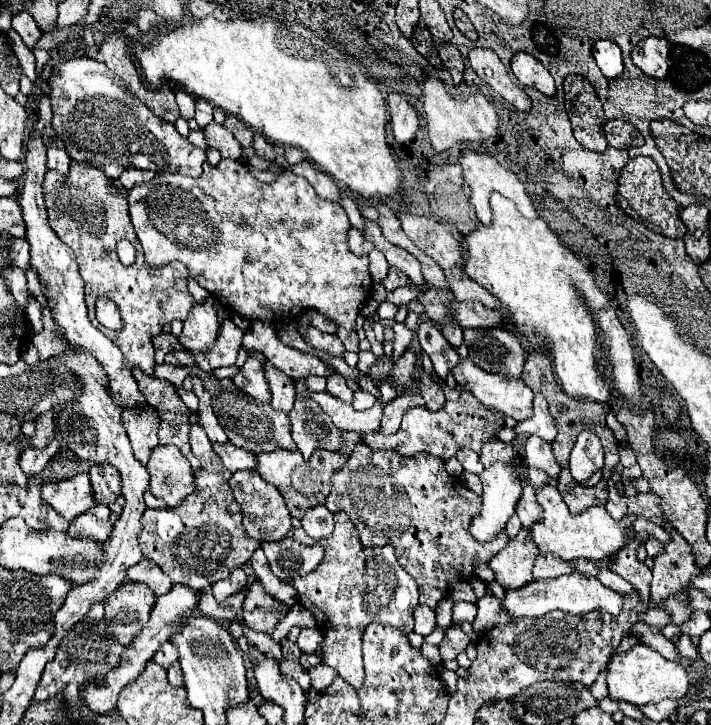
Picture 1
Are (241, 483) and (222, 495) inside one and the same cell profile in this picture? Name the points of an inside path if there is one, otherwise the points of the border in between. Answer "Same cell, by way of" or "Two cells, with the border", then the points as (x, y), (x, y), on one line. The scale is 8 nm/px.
Two cells, with the border (232, 473), (229, 483), (232, 487), (234, 498), (240, 505), (242, 526), (248, 533), (248, 536), (251, 536), (260, 543)

